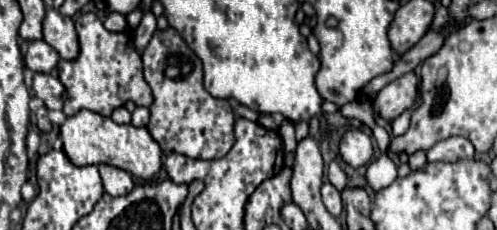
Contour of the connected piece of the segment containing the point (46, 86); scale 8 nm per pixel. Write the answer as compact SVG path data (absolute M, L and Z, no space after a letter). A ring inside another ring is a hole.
M36 73L32 85L36 97L40 97L48 109L62 109L64 103L64 85L56 75L50 73Z

